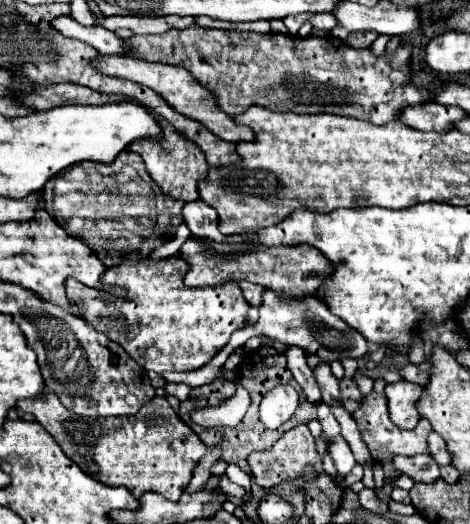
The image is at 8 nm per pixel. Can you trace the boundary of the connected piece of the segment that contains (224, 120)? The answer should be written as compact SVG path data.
M105 55L105 57L97 59L93 65L105 75L129 79L129 81L135 81L139 85L145 85L145 87L157 91L175 111L179 111L179 113L203 123L209 131L213 131L217 137L221 137L225 141L233 141L233 143L237 143L237 141L253 141L253 129L249 129L245 125L239 125L239 123L233 121L233 117L225 115L225 111L219 109L213 93L209 93L209 89L201 87L197 83L197 79L187 69L181 69L177 65L149 63L149 61L135 59L135 57L115 57L115 55Z

